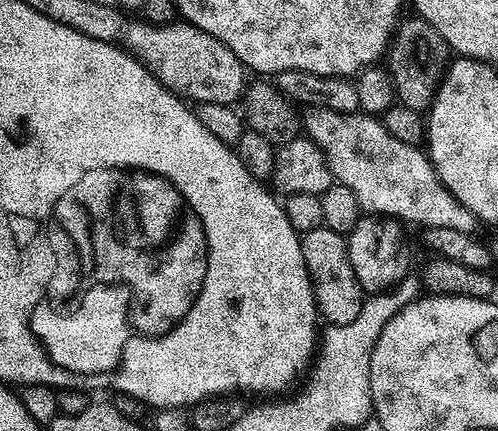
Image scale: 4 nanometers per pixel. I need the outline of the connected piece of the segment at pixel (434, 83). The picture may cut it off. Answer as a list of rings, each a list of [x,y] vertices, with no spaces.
[[[420,18],[402,19],[398,23],[387,49],[387,71],[393,80],[396,99],[408,108],[412,104],[421,104],[428,109],[445,75],[445,69],[451,60],[449,43],[442,38],[439,30]]]

